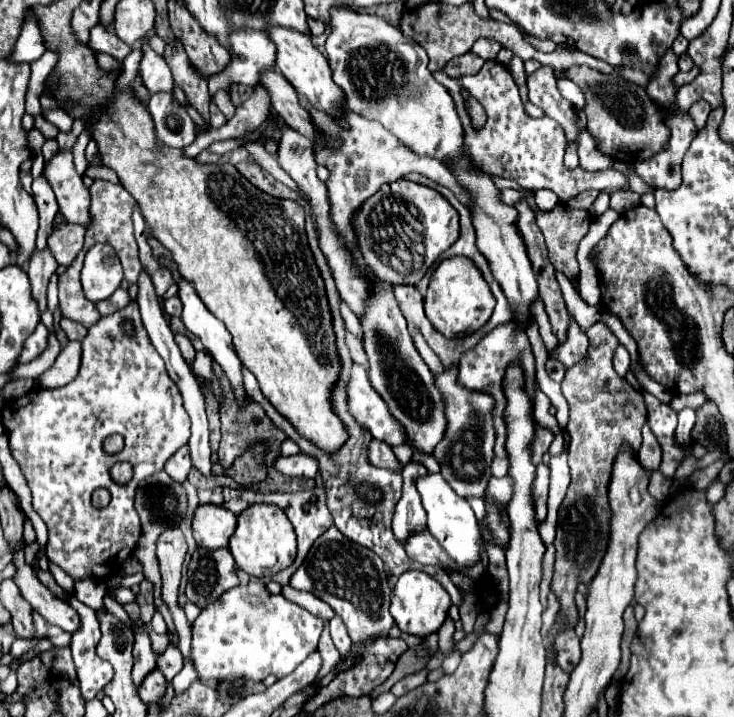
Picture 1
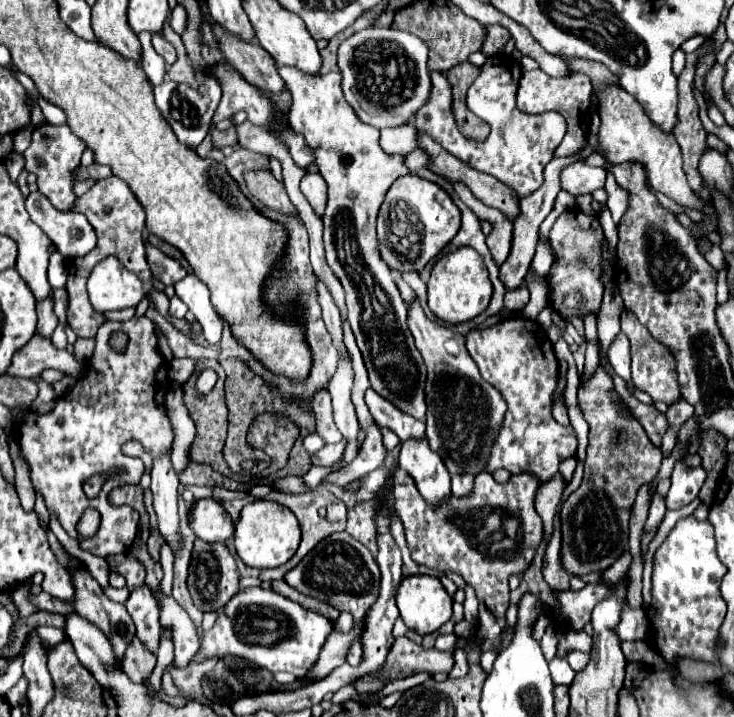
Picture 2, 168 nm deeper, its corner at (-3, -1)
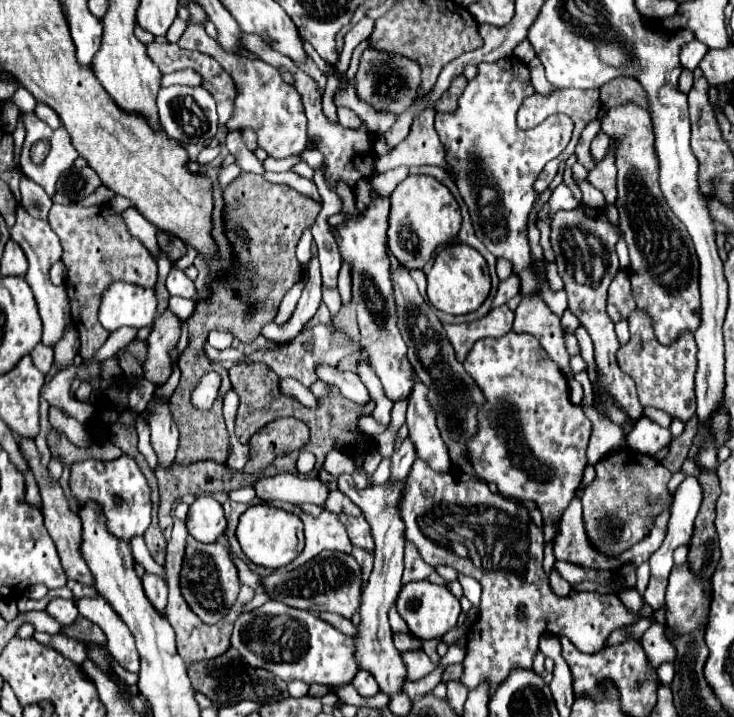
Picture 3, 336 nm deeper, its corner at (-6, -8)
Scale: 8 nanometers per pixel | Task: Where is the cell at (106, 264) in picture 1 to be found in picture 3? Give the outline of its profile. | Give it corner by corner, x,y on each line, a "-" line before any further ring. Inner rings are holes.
113,281
101,295
99,321
107,331
119,327
145,327
155,321
157,299
153,289
145,289
133,283

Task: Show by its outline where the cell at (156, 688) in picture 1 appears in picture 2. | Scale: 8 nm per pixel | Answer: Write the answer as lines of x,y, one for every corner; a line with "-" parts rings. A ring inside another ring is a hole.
134,636
132,644
128,644
128,652
124,652
122,660
122,670
134,680
134,682
144,682
152,674
156,666
156,656
144,648
144,644

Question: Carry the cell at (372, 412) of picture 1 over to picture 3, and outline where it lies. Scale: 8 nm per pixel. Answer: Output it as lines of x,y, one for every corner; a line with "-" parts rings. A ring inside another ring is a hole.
319,213
315,225
313,225
313,239
317,243
319,249
319,263
321,263
321,279
323,279
323,287
327,289
335,289
337,287
337,273
341,267
341,257
337,251
337,243
335,237
331,235
331,227
327,223
325,213

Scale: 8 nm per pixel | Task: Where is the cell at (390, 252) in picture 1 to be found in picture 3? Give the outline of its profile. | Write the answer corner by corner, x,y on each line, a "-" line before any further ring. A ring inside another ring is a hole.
409,175
391,193
389,249
405,269
423,269
439,245
449,243
461,229
461,213
451,191
433,177

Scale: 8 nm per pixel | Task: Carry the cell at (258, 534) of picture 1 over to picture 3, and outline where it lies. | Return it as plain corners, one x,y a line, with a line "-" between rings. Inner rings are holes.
267,503
253,505
241,515
237,525
237,539
241,543
245,557
251,563
265,569
279,569
289,565
303,551
303,545
305,545
303,523
293,513
271,507

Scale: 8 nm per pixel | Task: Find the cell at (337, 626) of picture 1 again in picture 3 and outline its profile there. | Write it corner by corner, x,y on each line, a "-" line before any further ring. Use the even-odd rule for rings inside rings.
365,669
357,671
357,675
353,677
351,685
359,691
359,695
365,695
365,697
379,693
379,685
375,683
375,677
369,671
365,671

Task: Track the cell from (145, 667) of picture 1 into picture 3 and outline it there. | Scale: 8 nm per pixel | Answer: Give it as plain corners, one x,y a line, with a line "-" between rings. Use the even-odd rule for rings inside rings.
145,573
143,577
143,589
147,599
151,601
151,605
155,607
155,611
165,613
165,605
167,605
167,583
155,575

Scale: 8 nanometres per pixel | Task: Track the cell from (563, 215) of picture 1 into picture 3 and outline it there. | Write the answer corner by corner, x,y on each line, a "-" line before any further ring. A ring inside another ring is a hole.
579,205
571,211
559,211
555,213
553,227
551,227
551,247
555,251
559,277
565,283
567,293
567,309
581,321
581,325
587,329
595,343
595,361
597,369
601,373
601,383
607,387
607,391
613,395
613,399
625,409
625,413
631,417
631,421
639,419
643,415
643,407
637,399
635,383
633,379
623,373
617,365
615,353
619,349
619,341
613,329
613,321
609,319
605,311
605,299
607,299
607,287
611,279
619,271
619,259
615,253
615,243
619,239
617,227
613,227
605,213
601,209
593,209
593,215
585,205

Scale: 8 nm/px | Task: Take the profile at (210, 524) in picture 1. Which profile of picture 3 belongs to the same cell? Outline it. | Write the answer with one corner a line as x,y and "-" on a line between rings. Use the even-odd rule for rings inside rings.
199,495
187,513
187,531
201,543
215,543
227,529
227,519
219,501

